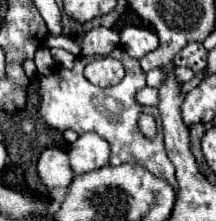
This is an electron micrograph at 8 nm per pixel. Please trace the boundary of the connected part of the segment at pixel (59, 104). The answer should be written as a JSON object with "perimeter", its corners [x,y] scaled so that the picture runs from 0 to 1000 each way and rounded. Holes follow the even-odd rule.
{"perimeter":[[[542,213],[514,240],[514,258],[560,276],[569,303],[579,303],[569,367],[551,385],[523,385],[523,394],[468,403],[468,394],[421,385],[384,348],[384,303],[394,303],[384,258],[356,267],[338,321],[245,321],[245,339],[181,348],[181,430],[190,430],[181,520],[218,557],[227,584],[264,584],[264,593],[338,584],[366,611],[384,611],[394,593],[449,602],[458,620],[477,620],[505,647],[523,747],[644,738],[671,765],[690,765],[708,792],[764,810],[819,864],[829,846],[819,846],[819,810],[810,810],[810,765],[801,765],[801,738],[782,729],[782,710],[764,692],[727,484],[653,484],[653,475],[625,466],[625,421],[653,394],[671,394],[671,321],[653,312],[644,276],[616,267],[606,249],[588,249],[588,231],[560,222],[560,213]],[[662,511],[718,529],[718,548],[727,548],[727,620],[718,629],[681,629],[644,593],[644,529]]]}

